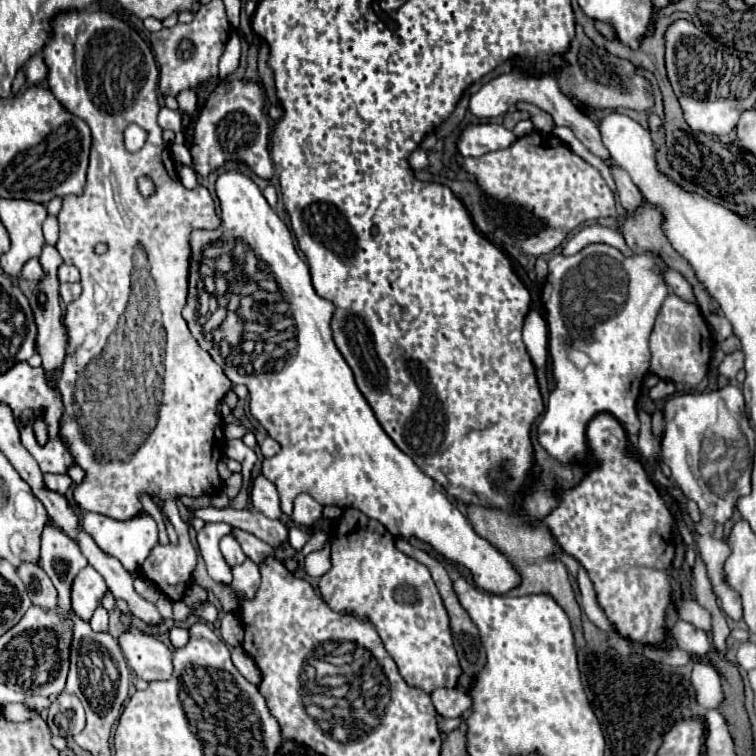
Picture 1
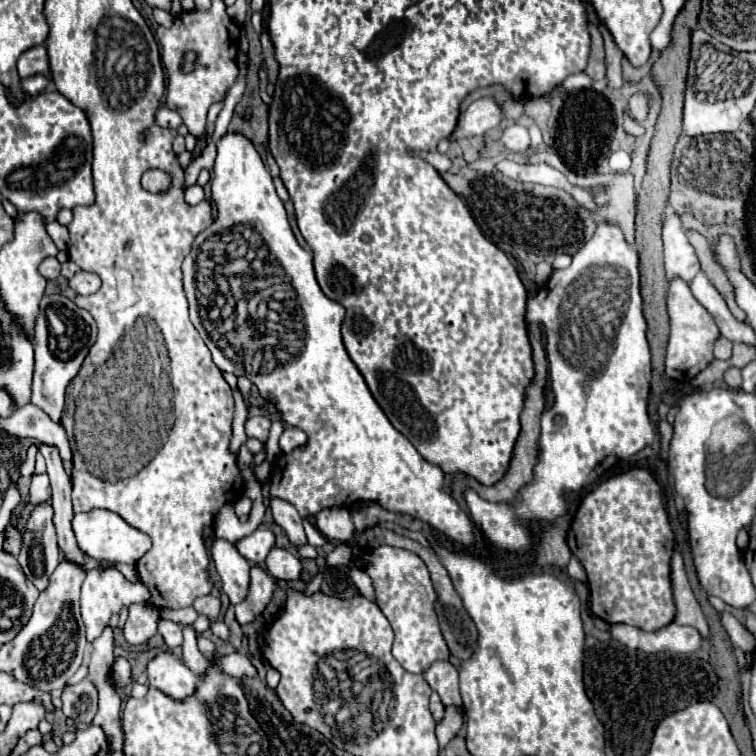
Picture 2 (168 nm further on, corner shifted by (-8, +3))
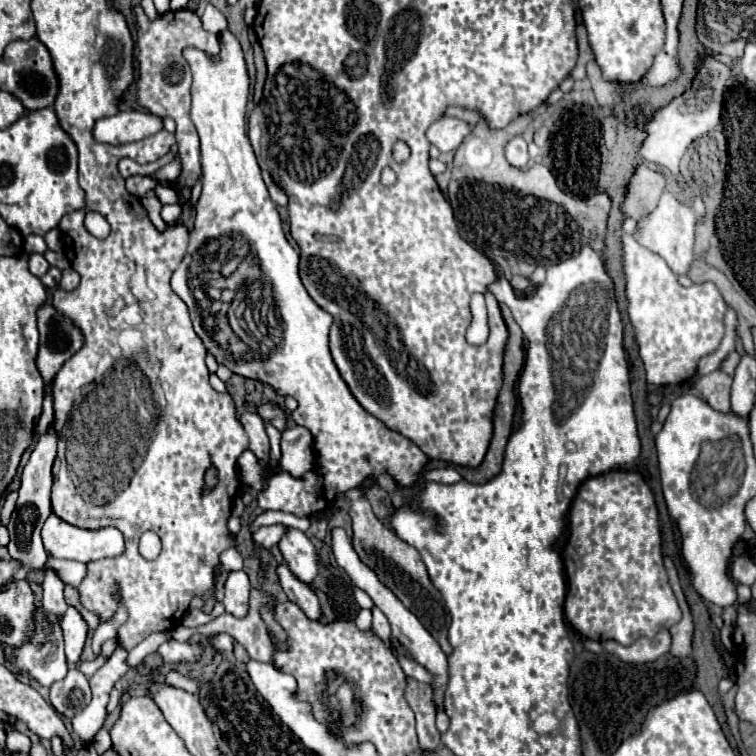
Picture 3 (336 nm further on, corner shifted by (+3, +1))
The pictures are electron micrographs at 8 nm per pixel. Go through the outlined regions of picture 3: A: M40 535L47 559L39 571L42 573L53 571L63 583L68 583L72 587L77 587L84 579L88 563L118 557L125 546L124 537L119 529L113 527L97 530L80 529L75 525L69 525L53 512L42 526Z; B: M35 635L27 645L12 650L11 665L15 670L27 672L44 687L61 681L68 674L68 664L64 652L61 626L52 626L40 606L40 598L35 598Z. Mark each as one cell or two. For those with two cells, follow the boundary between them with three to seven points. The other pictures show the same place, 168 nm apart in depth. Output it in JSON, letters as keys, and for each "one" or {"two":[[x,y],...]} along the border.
{"A":{"two":[[47,556],[79,560],[86,564]]},"B":"one"}

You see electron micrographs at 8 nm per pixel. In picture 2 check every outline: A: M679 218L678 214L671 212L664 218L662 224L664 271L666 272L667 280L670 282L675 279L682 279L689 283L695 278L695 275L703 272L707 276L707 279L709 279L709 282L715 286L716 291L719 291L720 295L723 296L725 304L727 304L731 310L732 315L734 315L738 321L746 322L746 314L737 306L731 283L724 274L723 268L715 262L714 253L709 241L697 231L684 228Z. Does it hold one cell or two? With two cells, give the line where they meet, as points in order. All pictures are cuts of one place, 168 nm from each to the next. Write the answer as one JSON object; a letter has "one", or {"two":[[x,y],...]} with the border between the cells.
{"A":{"two":[[686,229],[685,236],[698,259],[700,271]]}}

